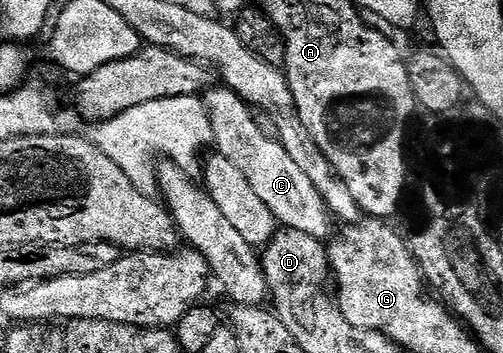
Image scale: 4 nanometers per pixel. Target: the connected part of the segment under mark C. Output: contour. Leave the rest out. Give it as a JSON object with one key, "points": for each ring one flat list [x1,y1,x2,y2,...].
{"points":[[227,85,218,86,209,89,202,98,210,116,215,149,226,156,230,164,238,164,238,168,242,168,242,174,250,180,255,192,272,210,281,227,306,232,321,240,327,239,334,218,310,176,294,164,290,152,286,152,279,140,258,126,253,107,243,102]]}

